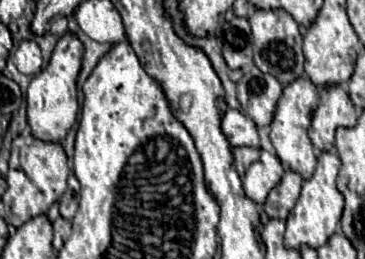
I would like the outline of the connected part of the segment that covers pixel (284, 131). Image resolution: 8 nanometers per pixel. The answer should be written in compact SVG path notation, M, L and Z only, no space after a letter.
M298 78L284 86L284 94L278 102L274 120L270 124L270 140L276 150L278 160L284 164L286 170L292 170L300 174L304 180L314 174L314 162L316 162L316 150L308 138L310 118L314 116L314 106L318 106L318 90L308 78Z

